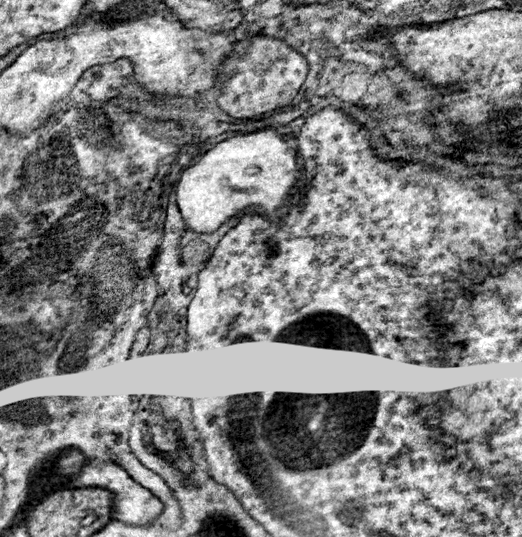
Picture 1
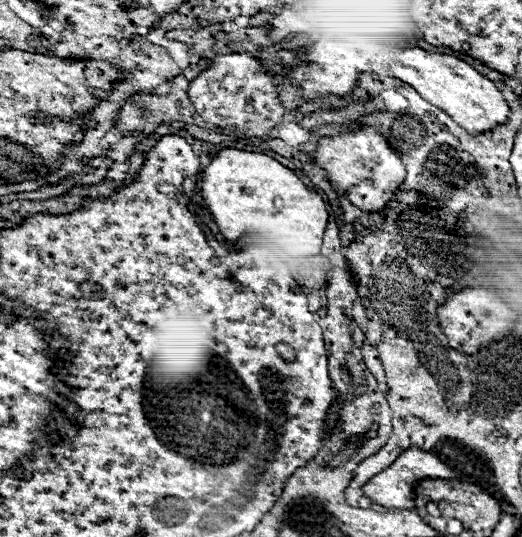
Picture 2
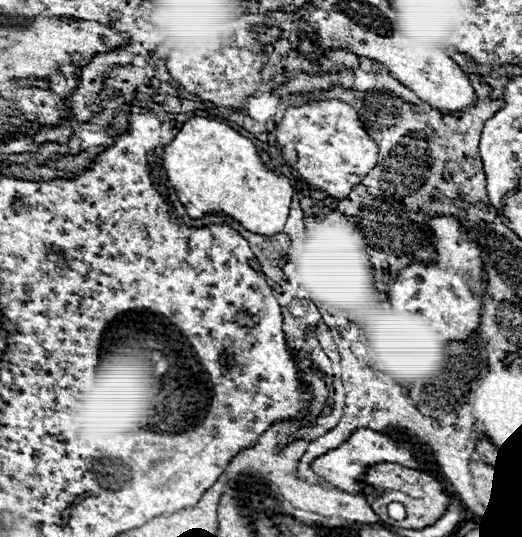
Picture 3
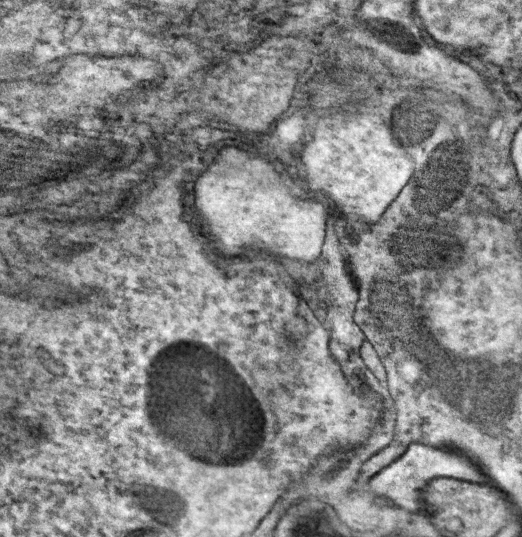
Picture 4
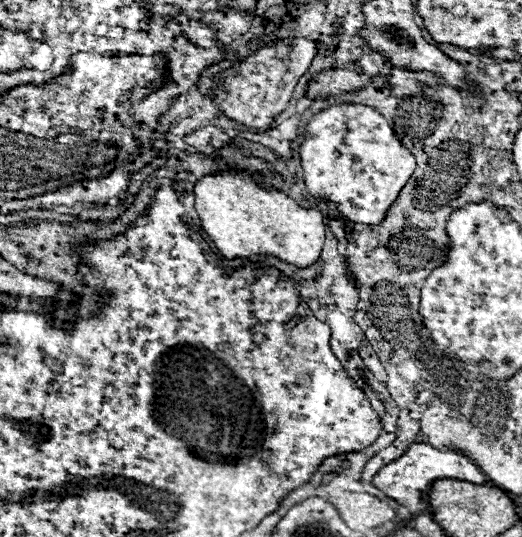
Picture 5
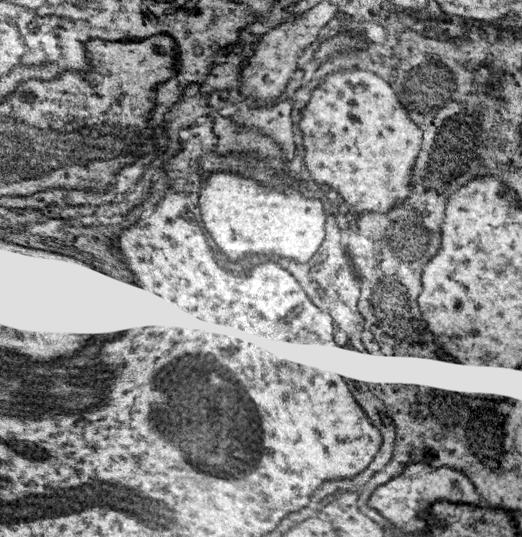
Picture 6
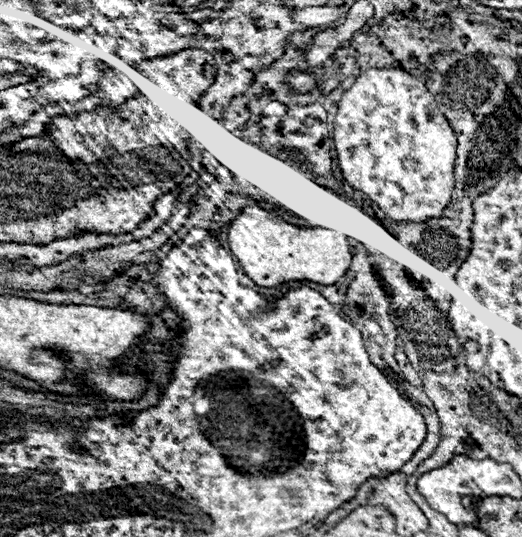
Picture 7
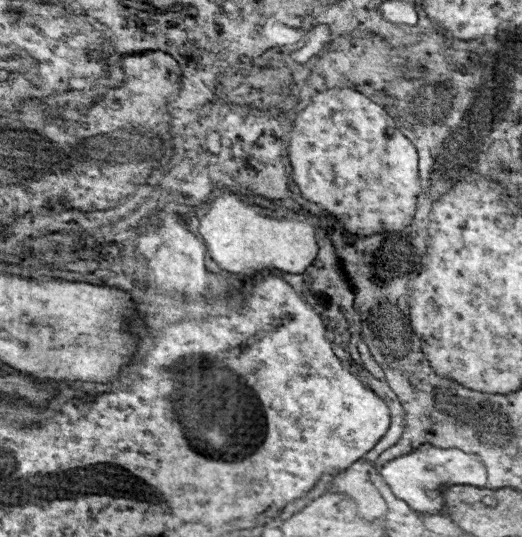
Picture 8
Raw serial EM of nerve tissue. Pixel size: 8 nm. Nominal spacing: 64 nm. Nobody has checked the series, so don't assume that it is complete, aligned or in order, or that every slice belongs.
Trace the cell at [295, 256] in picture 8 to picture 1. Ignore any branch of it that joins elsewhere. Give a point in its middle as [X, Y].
[255, 170]

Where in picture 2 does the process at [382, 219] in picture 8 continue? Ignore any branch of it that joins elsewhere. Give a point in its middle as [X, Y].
[359, 164]

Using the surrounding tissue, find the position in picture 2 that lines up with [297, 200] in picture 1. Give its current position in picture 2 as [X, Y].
[206, 219]

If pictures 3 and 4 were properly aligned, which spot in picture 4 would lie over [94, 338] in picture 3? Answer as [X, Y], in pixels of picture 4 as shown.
[140, 374]

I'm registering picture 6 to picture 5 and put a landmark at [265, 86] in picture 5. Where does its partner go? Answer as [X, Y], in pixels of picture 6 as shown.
[271, 63]

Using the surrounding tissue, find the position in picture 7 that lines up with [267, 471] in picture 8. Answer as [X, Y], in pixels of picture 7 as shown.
[309, 482]

